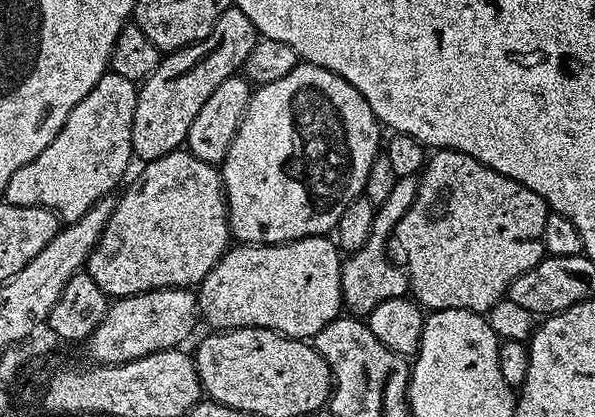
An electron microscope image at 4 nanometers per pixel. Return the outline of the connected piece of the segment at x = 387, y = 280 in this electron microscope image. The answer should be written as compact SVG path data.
M416 176L399 177L389 197L376 206L369 241L365 241L365 245L361 245L343 259L341 269L343 307L351 310L348 312L352 316L365 317L370 311L377 309L381 301L393 301L393 297L404 297L408 294L409 284L406 270L402 266L394 267L387 260L387 242L389 244L392 242L395 226L401 221L401 217L405 217L409 205L413 205L413 197L417 197L418 188L419 180Z

